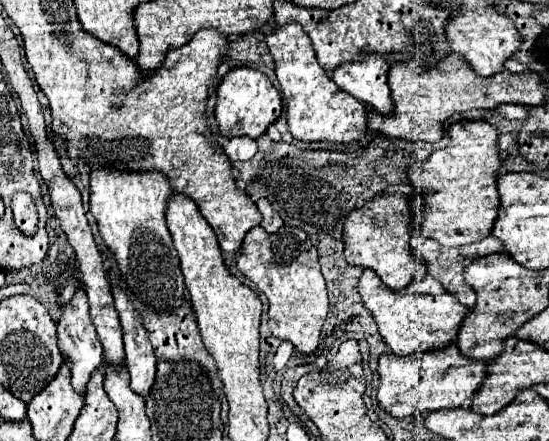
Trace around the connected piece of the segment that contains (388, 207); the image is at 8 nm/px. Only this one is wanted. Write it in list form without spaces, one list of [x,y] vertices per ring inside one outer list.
[[[375,196],[373,200],[365,202],[363,208],[347,214],[343,234],[345,260],[353,266],[375,270],[377,276],[393,290],[407,288],[415,276],[427,274],[427,262],[409,244],[415,236],[415,226],[419,226],[419,218],[415,218],[415,212],[409,208],[407,196]]]

